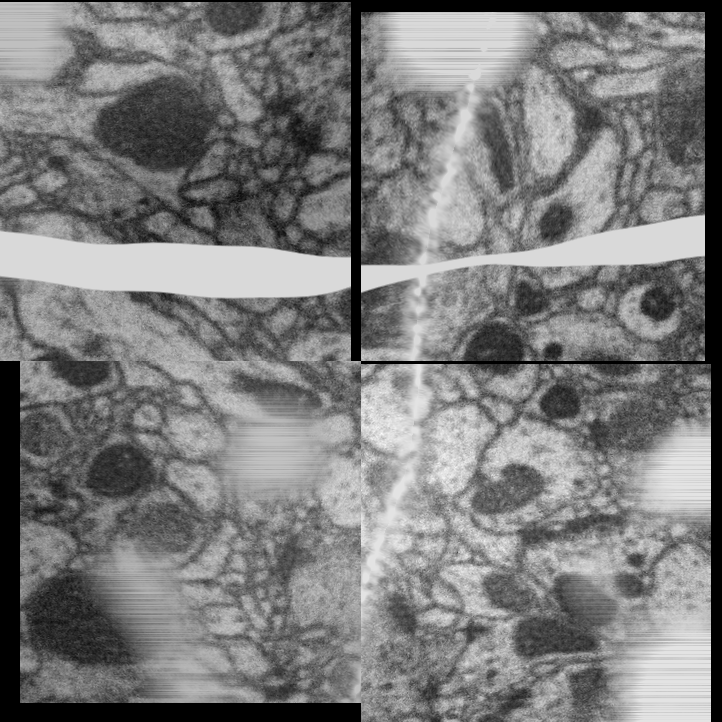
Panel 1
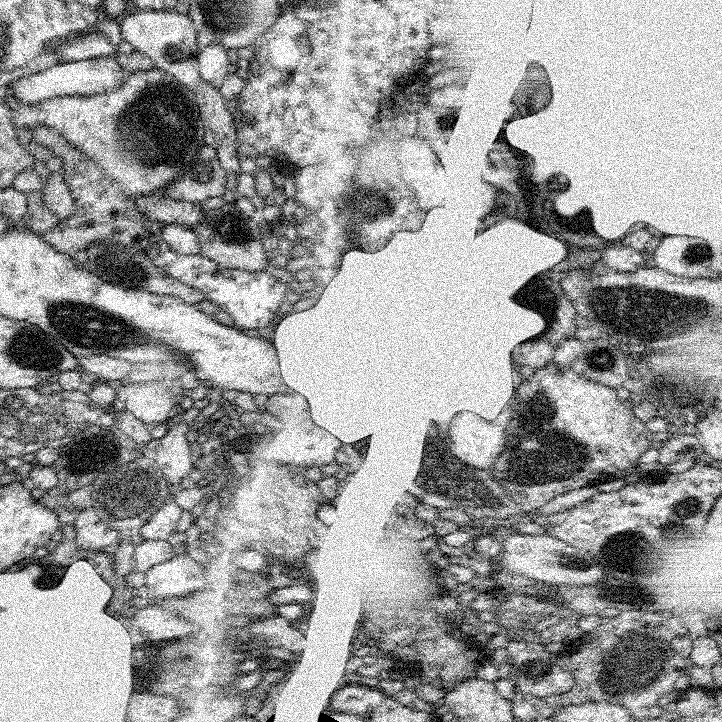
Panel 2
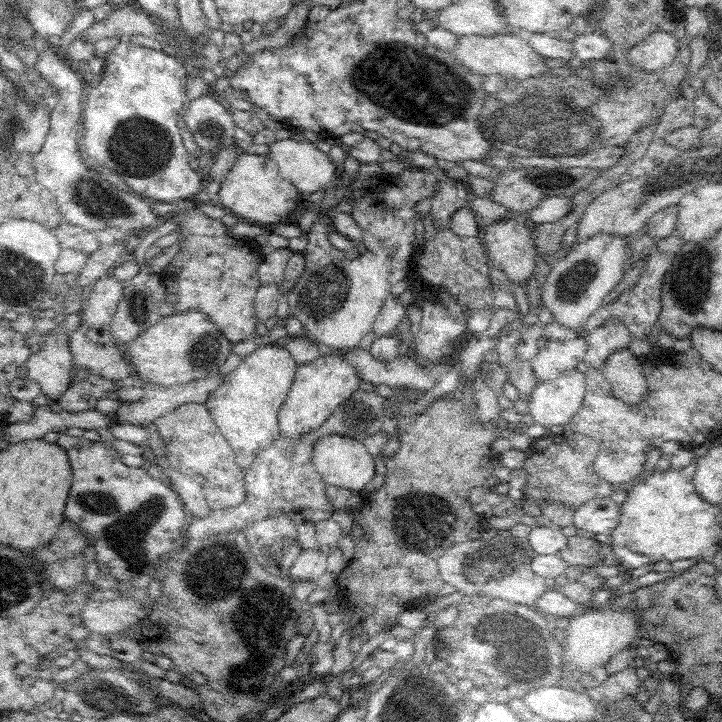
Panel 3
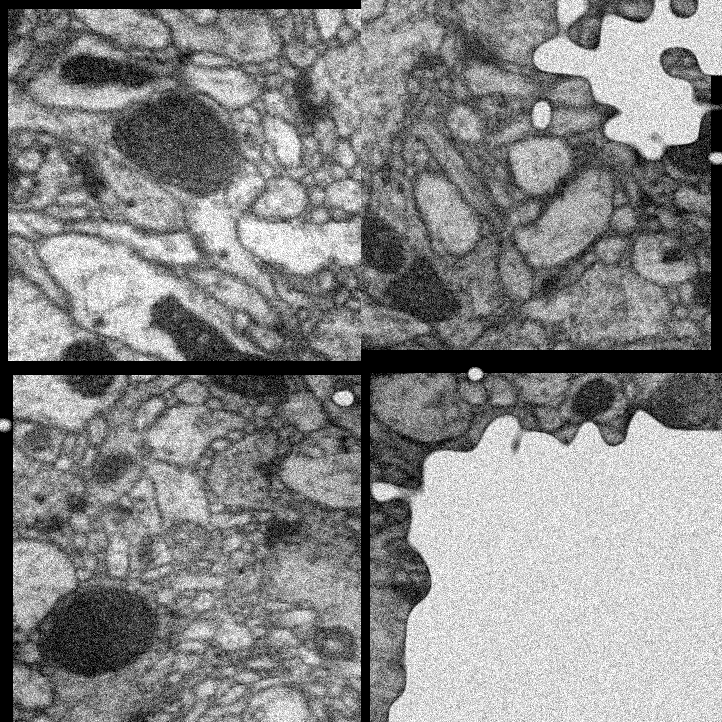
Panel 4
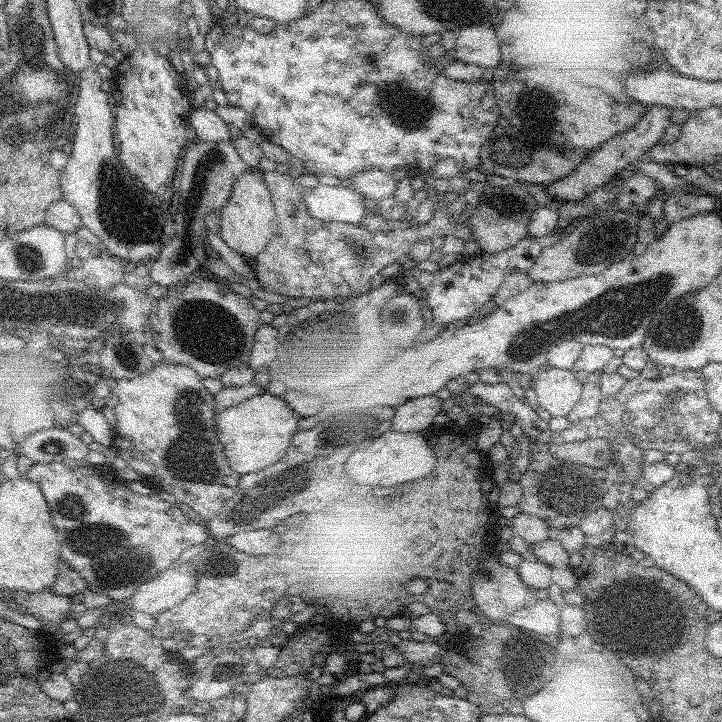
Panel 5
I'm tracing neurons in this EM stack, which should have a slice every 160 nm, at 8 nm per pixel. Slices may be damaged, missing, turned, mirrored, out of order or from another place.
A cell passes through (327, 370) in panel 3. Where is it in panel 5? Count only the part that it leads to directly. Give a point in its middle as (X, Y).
(613, 309)

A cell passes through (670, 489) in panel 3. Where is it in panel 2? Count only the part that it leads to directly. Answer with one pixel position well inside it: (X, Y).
(8, 528)

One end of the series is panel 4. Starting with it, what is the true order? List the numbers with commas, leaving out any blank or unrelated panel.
4, 1, 2, 5, 3

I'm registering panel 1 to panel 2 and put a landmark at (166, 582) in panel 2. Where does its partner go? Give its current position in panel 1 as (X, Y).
(218, 616)

